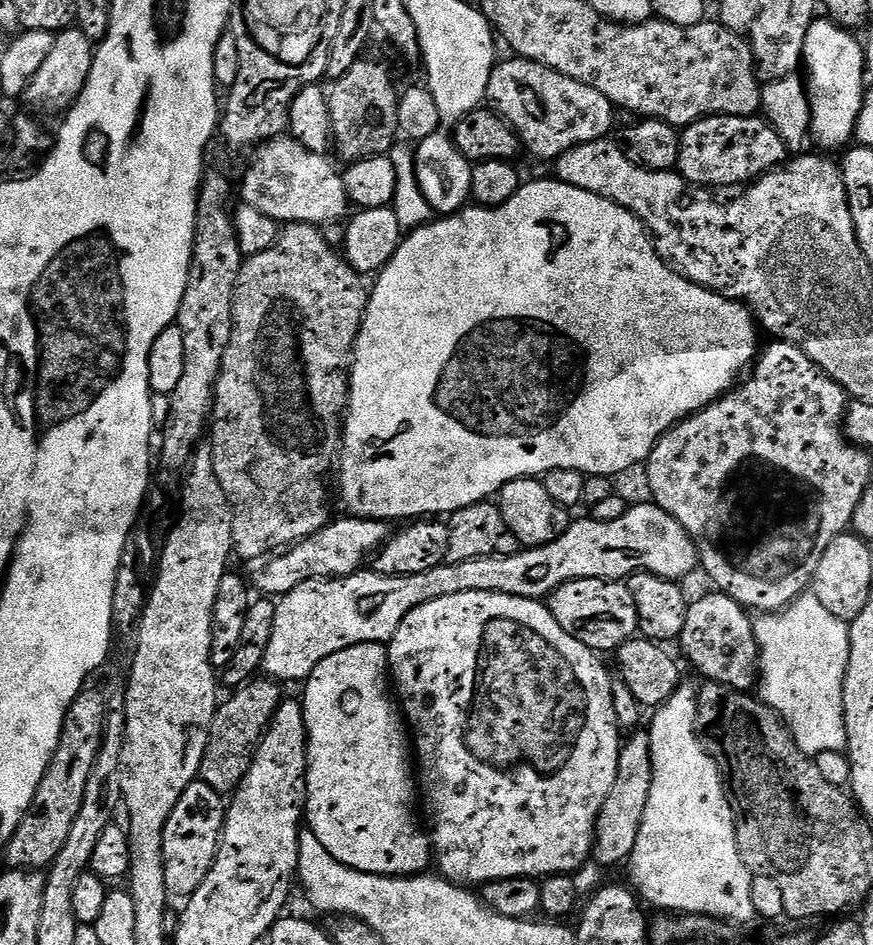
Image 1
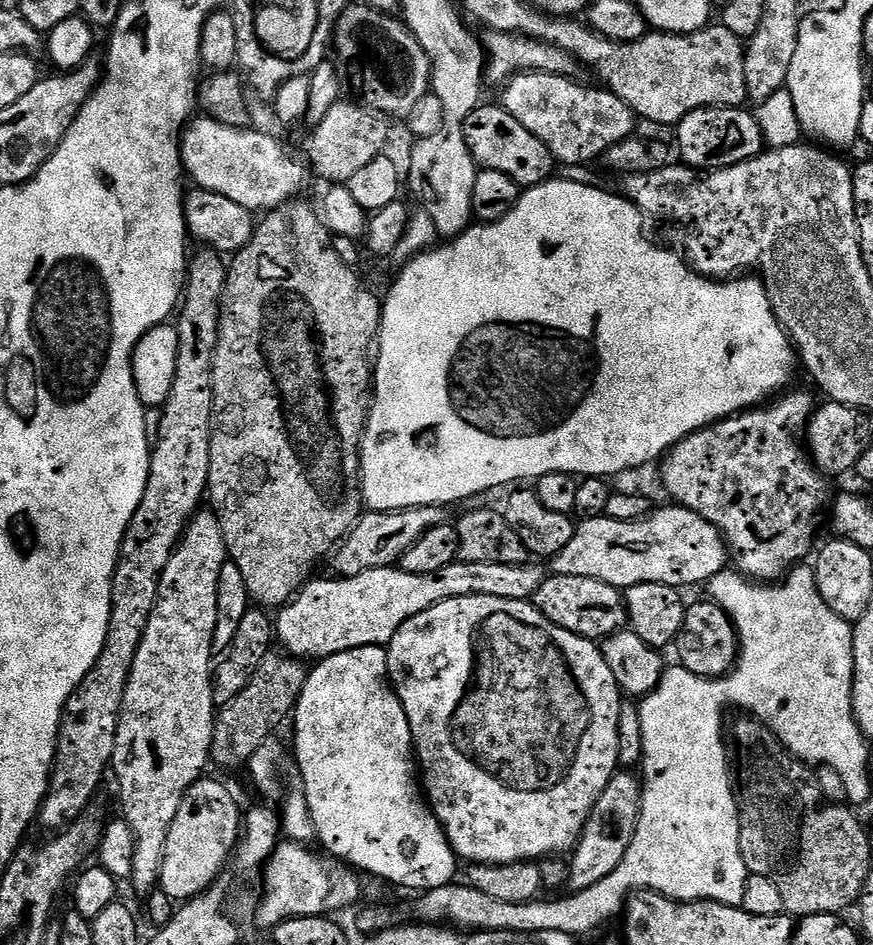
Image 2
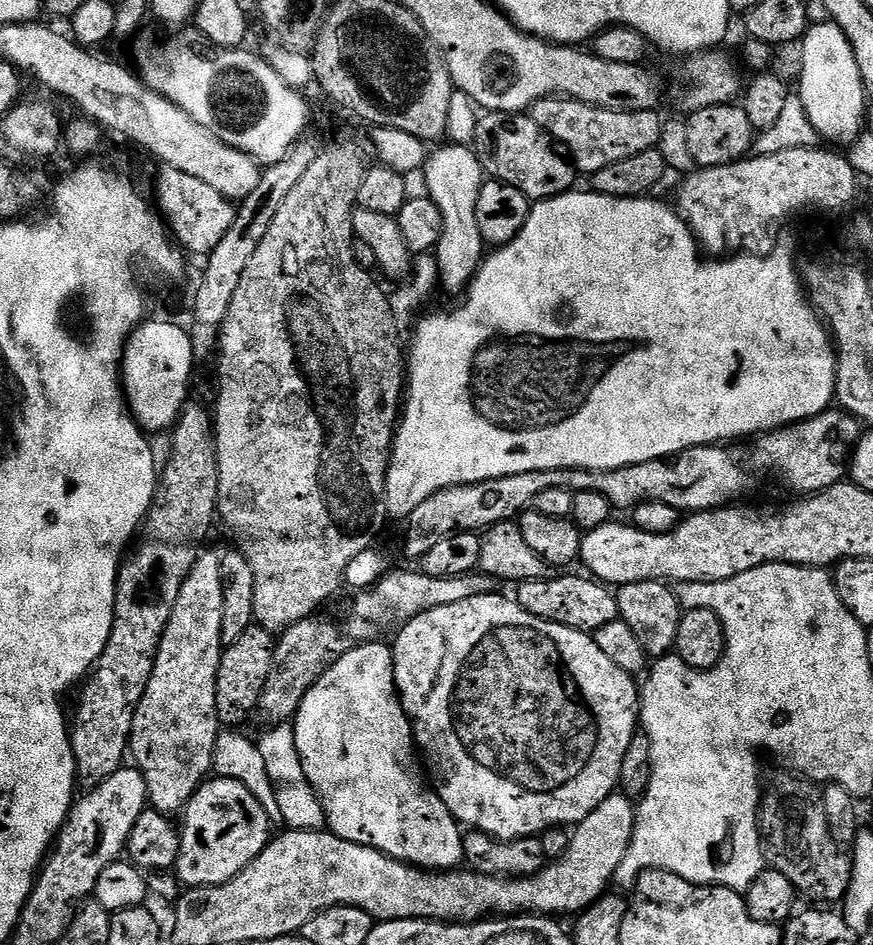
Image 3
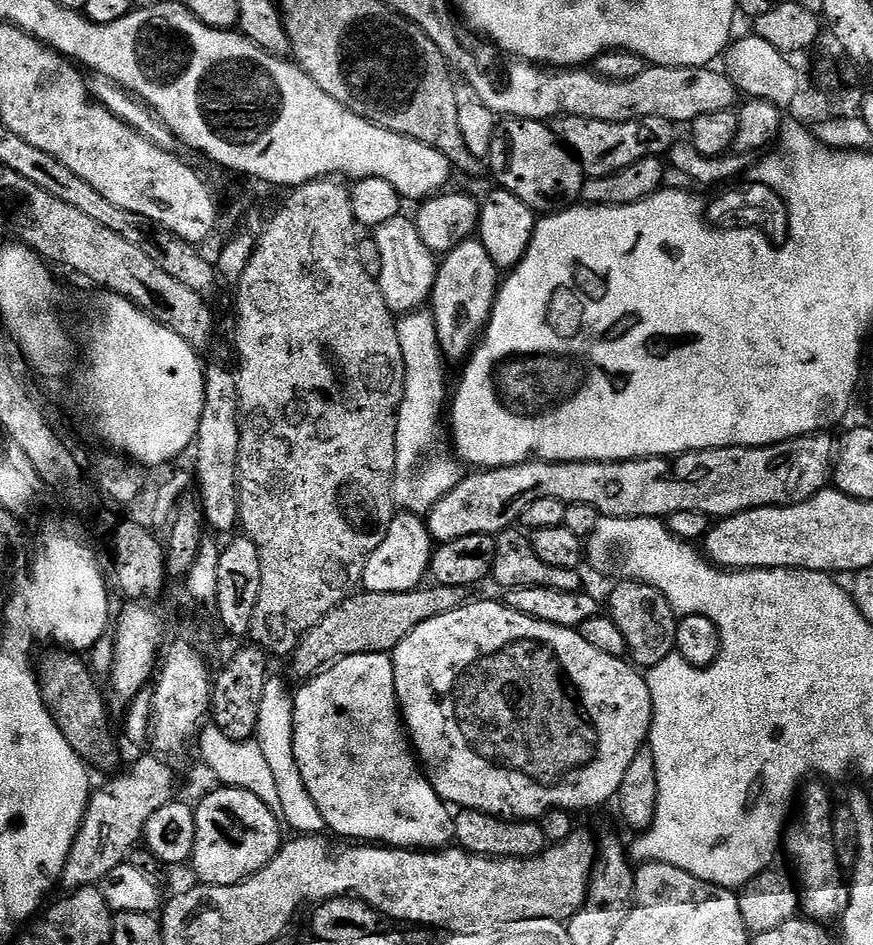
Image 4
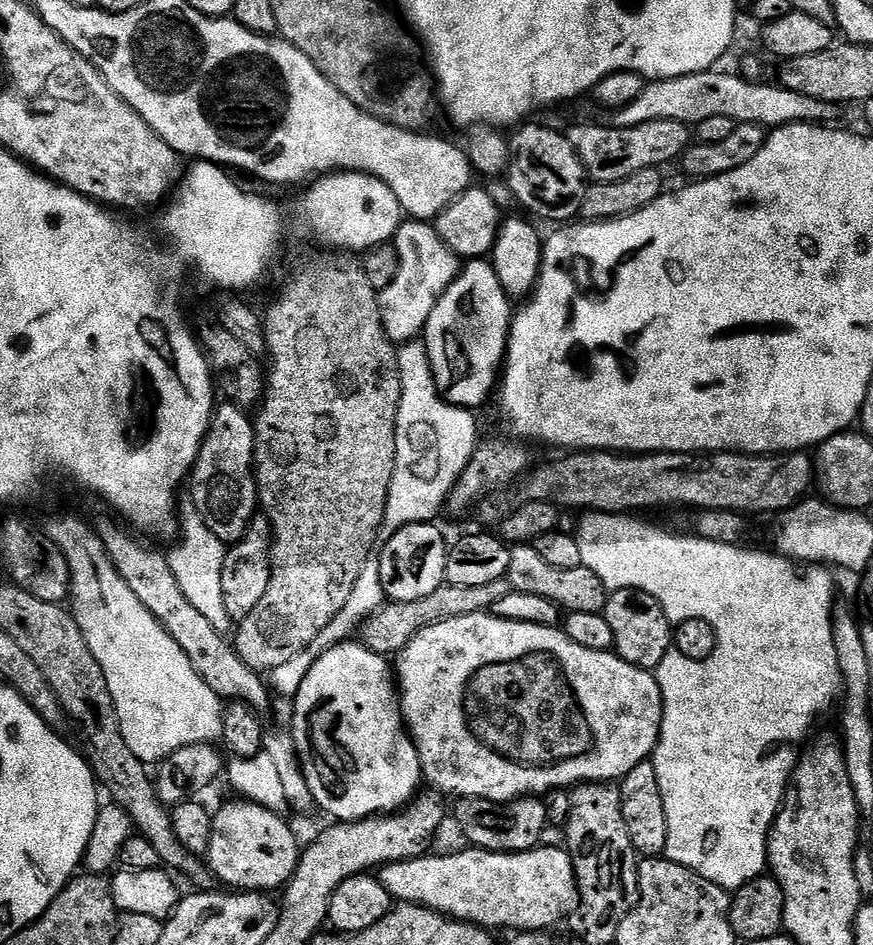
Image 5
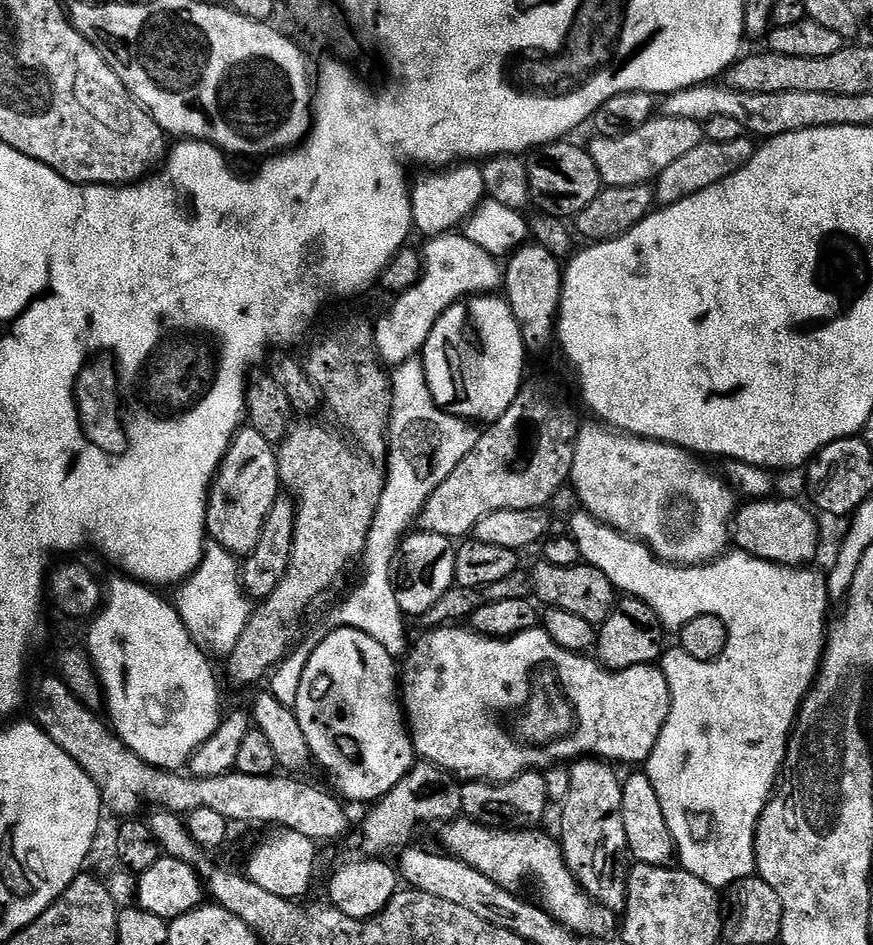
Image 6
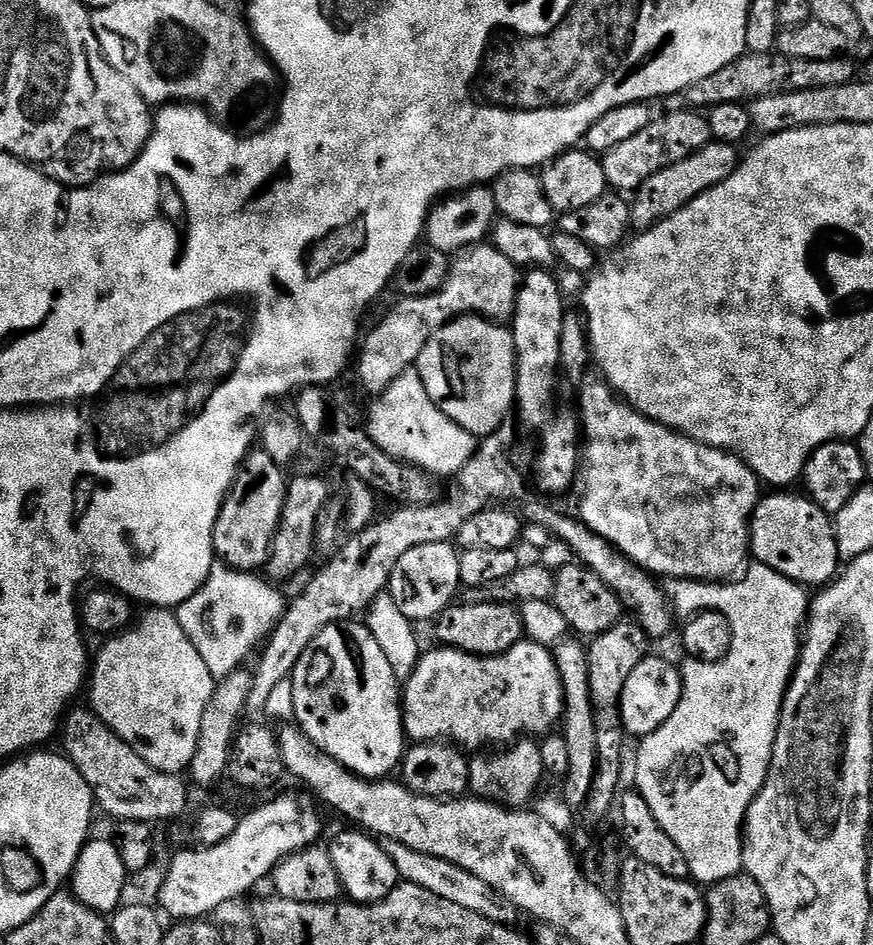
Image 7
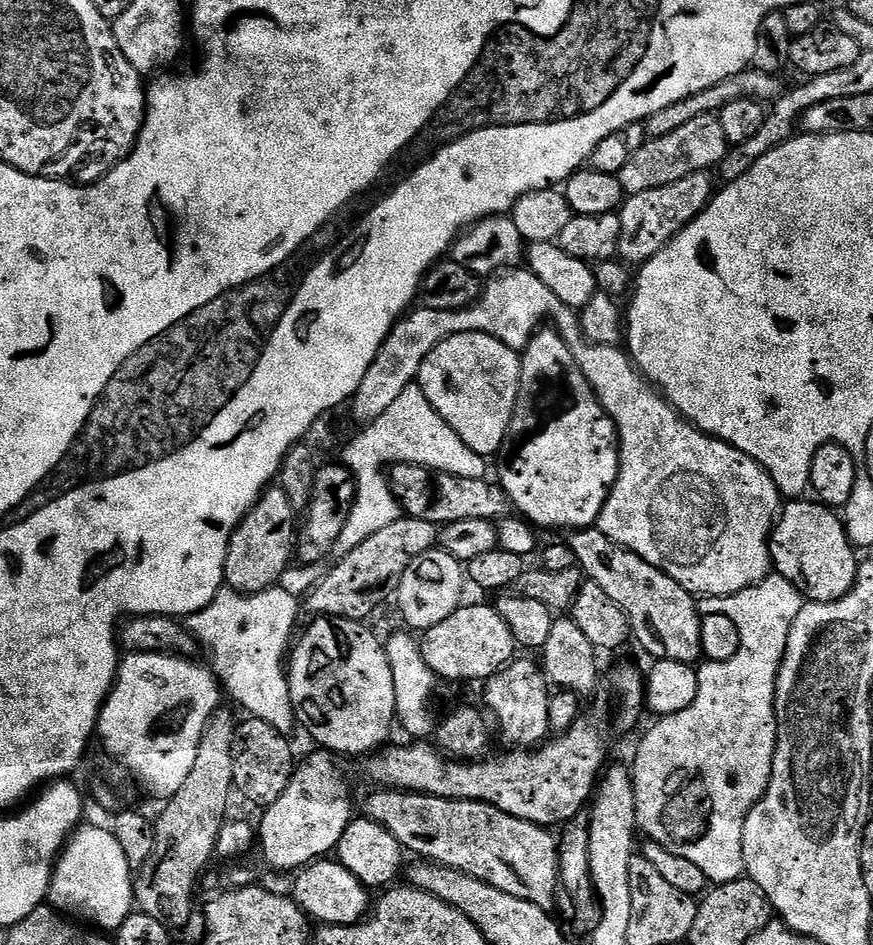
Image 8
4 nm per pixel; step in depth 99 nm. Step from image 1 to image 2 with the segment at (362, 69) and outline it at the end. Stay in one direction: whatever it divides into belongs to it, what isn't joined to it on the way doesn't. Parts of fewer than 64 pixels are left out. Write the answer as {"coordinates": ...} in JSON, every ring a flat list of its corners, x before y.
{"coordinates":[[348,98,341,99,339,104,334,106,334,110,330,110,330,114,326,114,326,118,322,118,322,122,316,124,312,130,312,137,308,140,308,156,312,159,311,167,314,169,316,167,316,172,324,180,332,180,328,182,347,182,350,178,354,178,354,174,358,174,358,170,363,170,365,166,370,166,370,162,374,162,374,158,385,155,386,149,384,148,388,144,388,124,390,124,389,117,382,115,380,112,376,112,373,108,365,108,363,104,359,102,353,102,351,104]]}

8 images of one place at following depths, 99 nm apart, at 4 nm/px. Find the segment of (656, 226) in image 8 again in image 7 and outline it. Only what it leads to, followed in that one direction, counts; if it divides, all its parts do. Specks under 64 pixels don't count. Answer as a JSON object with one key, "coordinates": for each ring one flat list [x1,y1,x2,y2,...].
{"coordinates":[[713,142,694,155,679,160,651,176,631,201,633,227,640,232,649,231,653,226,673,216,678,210,682,210,694,198,706,194,706,190,726,182,726,178,736,173,736,167,742,159,741,153,736,152,739,151,735,144]]}

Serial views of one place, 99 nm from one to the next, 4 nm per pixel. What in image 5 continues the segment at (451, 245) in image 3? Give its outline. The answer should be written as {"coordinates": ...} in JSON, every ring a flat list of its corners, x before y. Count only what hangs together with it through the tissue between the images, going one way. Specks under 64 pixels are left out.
{"coordinates":[[487,259,469,260,460,269,460,275,442,294,442,298,434,306,430,318,426,322,422,339,432,373,440,395,454,406,476,410,479,404,488,400,488,395,493,395,498,381,502,375,504,356,508,353,508,337,512,331,512,318,514,315,513,301,502,290,502,282,498,282,498,274,494,266]]}

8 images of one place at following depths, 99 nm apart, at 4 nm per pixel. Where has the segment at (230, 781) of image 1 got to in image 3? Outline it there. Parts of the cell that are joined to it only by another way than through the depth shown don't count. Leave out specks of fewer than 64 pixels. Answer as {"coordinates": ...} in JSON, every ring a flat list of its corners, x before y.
{"coordinates":[[313,614,307,620,299,620,294,626,290,626,284,632,279,633,272,649,270,674,266,678,266,686,262,686,258,705,258,716,265,720,265,725,271,726,291,721,300,709,302,698,306,698,306,694,316,685,318,678,322,678,322,674,336,661,336,657,344,655,349,647,350,640,345,629,341,625,339,628,332,620,323,620,320,614]]}

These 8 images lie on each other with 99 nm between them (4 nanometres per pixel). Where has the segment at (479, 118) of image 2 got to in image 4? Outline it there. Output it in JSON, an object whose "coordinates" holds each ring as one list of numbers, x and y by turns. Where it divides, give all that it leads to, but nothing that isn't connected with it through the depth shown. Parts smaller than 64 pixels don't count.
{"coordinates":[[501,119,486,160,495,183,514,198,522,198,537,214,563,212,580,200,586,179,584,167,543,120]]}

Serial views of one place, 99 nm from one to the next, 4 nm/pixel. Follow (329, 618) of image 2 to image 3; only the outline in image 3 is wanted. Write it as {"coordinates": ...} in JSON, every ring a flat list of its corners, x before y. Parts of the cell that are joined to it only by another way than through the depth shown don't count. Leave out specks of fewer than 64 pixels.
{"coordinates":[[388,570,373,586,355,593,352,609,348,612,346,632,353,641,368,642,379,637,376,635,383,628,395,629,397,626,403,626,418,614,426,614,426,610,438,610,438,606,466,602,466,598,490,596,497,591,497,588,498,581,492,576,485,576,479,570,469,572,467,576,454,578,430,578,419,570,413,570,413,572]]}

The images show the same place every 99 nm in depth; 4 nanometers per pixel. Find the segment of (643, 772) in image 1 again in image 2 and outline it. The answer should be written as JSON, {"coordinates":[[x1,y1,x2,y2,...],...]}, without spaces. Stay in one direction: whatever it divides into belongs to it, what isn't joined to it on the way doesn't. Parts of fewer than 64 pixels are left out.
{"coordinates":[[620,770,612,777,612,781,598,798,586,822,584,832,580,835,580,841,571,853,568,866,568,888,572,892,586,890,594,886,594,882,602,882,606,874,614,874,614,870,618,870,618,862,626,858,626,850,630,850,630,842,638,826,641,795,642,780,635,771]]}

